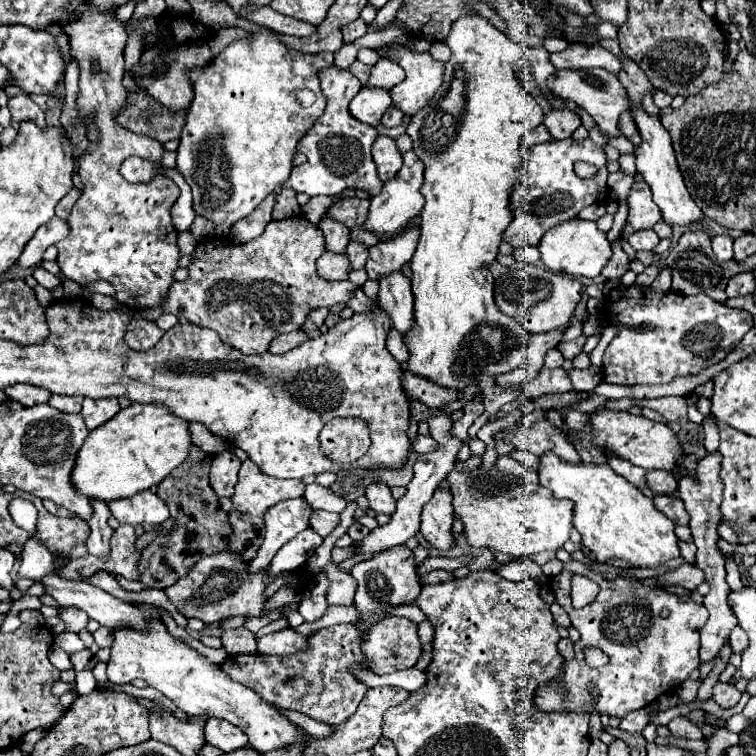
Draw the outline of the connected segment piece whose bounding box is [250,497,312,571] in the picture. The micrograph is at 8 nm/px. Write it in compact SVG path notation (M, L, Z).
M304 497L298 499L286 499L276 505L272 505L266 515L264 515L264 525L266 525L266 535L264 543L258 549L258 555L250 563L250 571L260 571L266 569L276 555L276 551L294 539L300 531L308 529L308 519L310 519L312 507Z

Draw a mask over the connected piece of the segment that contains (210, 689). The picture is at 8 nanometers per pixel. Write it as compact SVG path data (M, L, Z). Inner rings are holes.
M148 607L142 609L146 611L146 617L152 617L148 633L136 633L132 629L114 631L112 653L106 671L110 683L130 683L132 679L144 679L150 687L164 693L184 713L220 717L240 727L248 735L250 745L260 753L288 749L296 743L308 747L312 737L302 727L298 727L276 707L266 703L256 691L228 679L218 665L210 663L186 643L174 639L168 629L154 619L154 613L148 611Z

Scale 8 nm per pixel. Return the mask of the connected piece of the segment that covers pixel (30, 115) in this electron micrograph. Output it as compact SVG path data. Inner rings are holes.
M20 93L12 99L8 99L8 109L12 113L12 127L14 129L18 129L20 123L24 123L24 121L34 121L38 127L46 127L42 109L26 93Z

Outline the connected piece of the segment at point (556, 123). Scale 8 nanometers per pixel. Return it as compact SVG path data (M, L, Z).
M552 109L544 117L544 125L548 127L552 139L568 139L582 123L580 117L570 109Z

